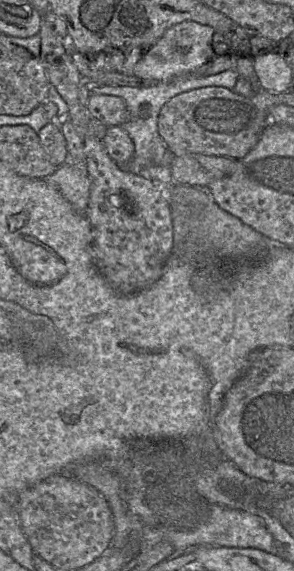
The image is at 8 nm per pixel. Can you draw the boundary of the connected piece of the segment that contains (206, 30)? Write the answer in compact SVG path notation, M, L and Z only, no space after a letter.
M183 21L168 28L163 36L151 47L143 51L133 68L133 74L143 82L154 82L154 85L129 87L108 86L89 82L92 93L113 95L122 98L128 109L130 118L120 125L132 139L135 152L131 167L127 170L137 173L146 179L156 182L161 188L176 184L167 167L160 166L168 152L168 147L158 132L157 120L161 107L174 96L204 87L224 87L233 89L240 75L235 69L222 71L206 77L189 76L197 68L210 61L216 54L212 48L215 30L195 21Z

